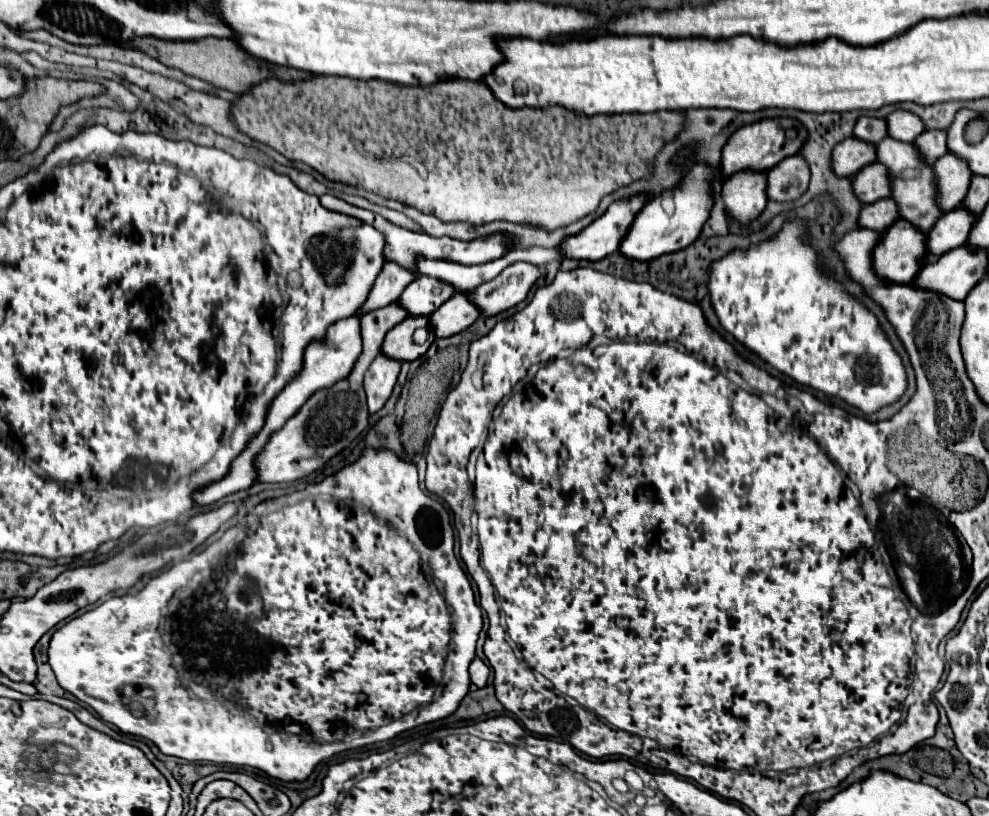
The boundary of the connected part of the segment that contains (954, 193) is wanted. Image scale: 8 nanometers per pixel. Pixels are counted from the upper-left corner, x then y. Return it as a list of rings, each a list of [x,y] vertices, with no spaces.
[[[944,154],[940,160],[936,160],[932,172],[936,176],[934,178],[936,206],[942,212],[956,210],[962,204],[972,178],[968,166],[960,158],[952,154]]]

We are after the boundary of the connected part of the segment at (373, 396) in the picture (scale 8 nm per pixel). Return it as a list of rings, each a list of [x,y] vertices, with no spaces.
[[[378,356],[364,374],[364,390],[366,390],[366,404],[368,412],[378,412],[392,394],[396,378],[400,374],[400,364],[396,360],[384,360]]]

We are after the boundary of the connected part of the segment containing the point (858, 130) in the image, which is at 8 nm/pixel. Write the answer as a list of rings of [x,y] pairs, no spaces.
[[[862,116],[854,126],[854,138],[862,140],[862,142],[878,144],[884,136],[886,136],[886,132],[884,132],[884,120],[882,118]]]

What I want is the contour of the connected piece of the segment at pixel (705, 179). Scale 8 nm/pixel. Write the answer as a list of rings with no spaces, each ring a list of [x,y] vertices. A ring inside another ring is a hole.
[[[692,166],[692,170],[688,172],[688,176],[682,180],[682,184],[670,192],[662,192],[660,196],[648,200],[644,204],[644,208],[634,216],[632,226],[628,228],[624,240],[620,242],[618,252],[630,260],[654,260],[662,254],[670,254],[670,252],[678,252],[684,250],[686,246],[690,246],[698,234],[700,228],[704,226],[704,220],[710,214],[712,208],[712,192],[708,192],[710,188],[710,180],[718,176],[718,168],[708,168],[708,166]],[[670,198],[674,202],[674,210],[668,214],[662,208],[662,200]]]

